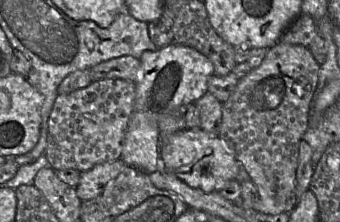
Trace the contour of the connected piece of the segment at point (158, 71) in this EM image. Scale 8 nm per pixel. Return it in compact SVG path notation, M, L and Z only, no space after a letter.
M171 43L155 51L144 51L140 58L141 75L135 83L134 110L125 133L120 160L126 166L150 174L158 169L161 135L159 118L181 105L195 103L207 93L213 65L197 50Z

